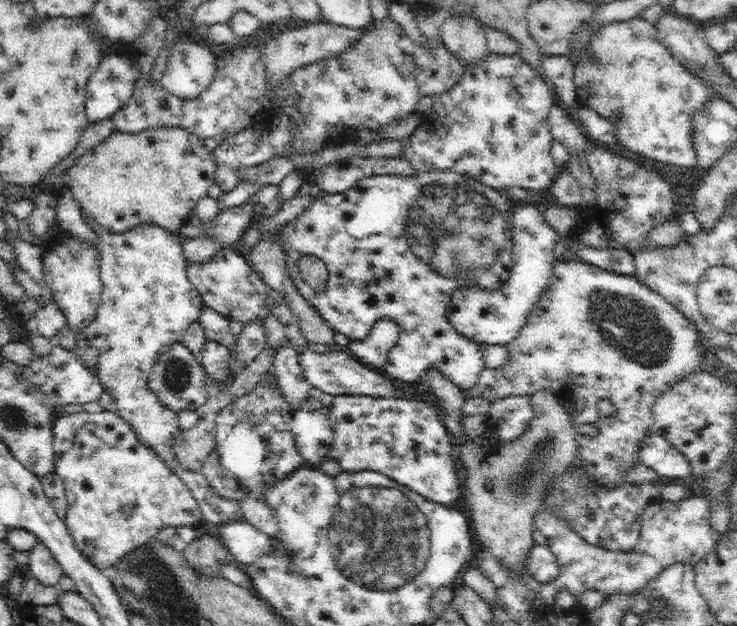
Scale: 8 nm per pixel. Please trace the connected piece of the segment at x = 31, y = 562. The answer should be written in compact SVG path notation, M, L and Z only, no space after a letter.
M36 542L36 546L30 550L30 558L24 568L27 574L48 586L57 587L65 575L64 569L54 558L52 551L41 542Z

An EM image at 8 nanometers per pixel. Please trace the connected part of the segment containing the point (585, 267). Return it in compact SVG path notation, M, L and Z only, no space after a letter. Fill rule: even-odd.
M564 261L556 262L554 268L552 268L552 278L548 282L548 288L542 292L540 300L536 302L534 310L530 316L528 316L526 325L520 331L520 334L510 340L508 344L508 351L510 351L510 360L506 366L502 366L500 370L490 370L485 369L480 378L478 378L478 384L470 389L465 389L463 391L464 398L482 396L488 401L492 402L499 398L504 398L507 396L531 396L532 394L538 392L538 390L552 390L553 393L559 398L559 400L566 400L568 404L568 412L571 416L574 426L577 424L590 423L598 429L598 435L590 437L582 433L577 433L575 436L578 459L577 464L582 468L582 470L596 481L600 485L606 488L613 488L622 485L626 481L626 474L628 470L632 470L634 466L641 464L639 458L639 450L644 444L644 440L654 433L653 424L654 419L652 418L652 406L654 406L654 400L668 388L672 386L674 382L694 374L694 372L702 371L702 364L704 364L704 355L709 347L705 344L703 340L703 335L697 330L694 324L686 318L684 314L681 314L675 306L672 306L662 295L654 292L646 284L642 283L638 277L634 275L623 275L620 273L615 273L592 263L586 263L584 261ZM601 398L608 398L612 404L616 407L616 414L609 416L602 416L599 414L598 409L596 409L596 403Z

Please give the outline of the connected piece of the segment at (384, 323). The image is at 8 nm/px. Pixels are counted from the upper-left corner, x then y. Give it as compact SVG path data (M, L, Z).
M390 319L377 321L364 340L350 340L347 351L363 364L380 368L387 361L389 350L397 342L402 329Z

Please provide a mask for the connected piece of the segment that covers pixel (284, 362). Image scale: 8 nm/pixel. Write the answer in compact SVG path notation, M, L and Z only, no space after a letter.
M286 339L273 356L273 369L278 378L278 387L288 401L289 410L301 408L303 401L310 398L311 384L305 379L299 365L299 354L292 342Z

